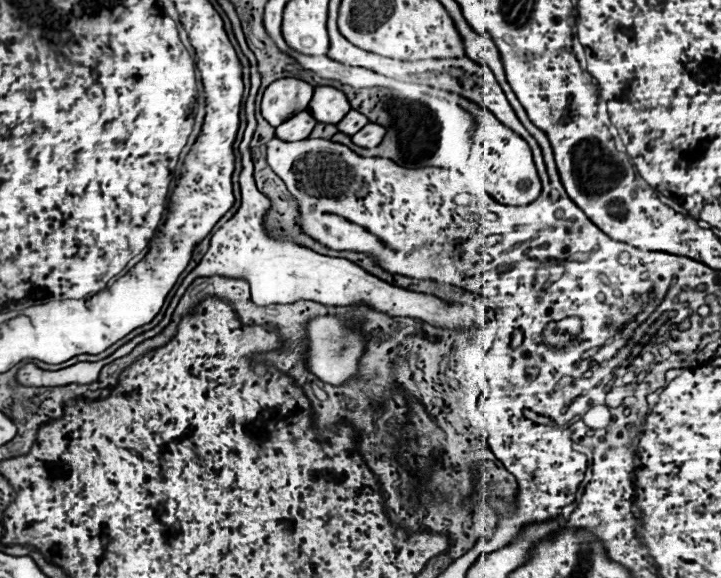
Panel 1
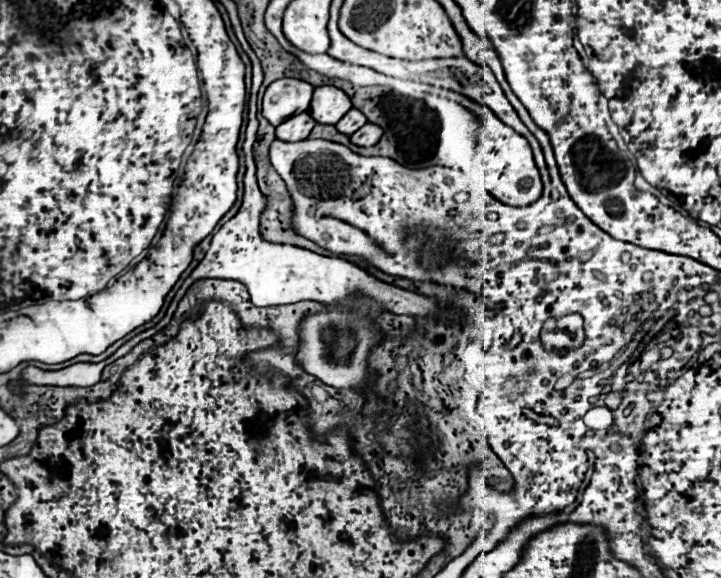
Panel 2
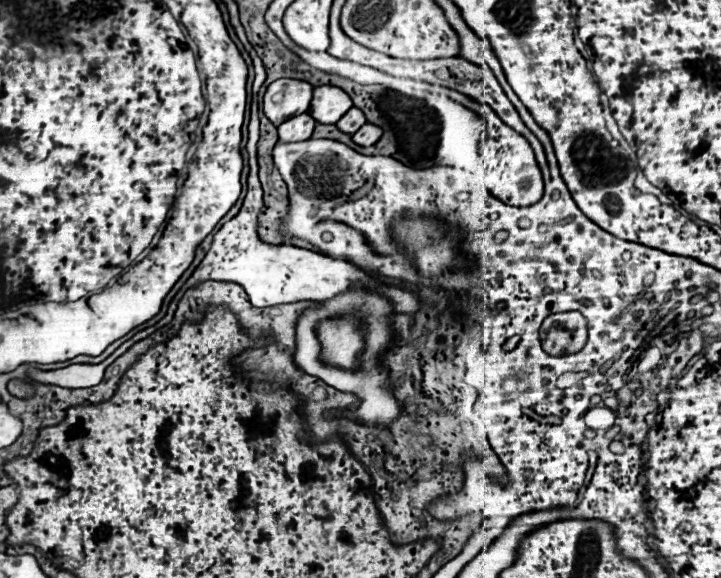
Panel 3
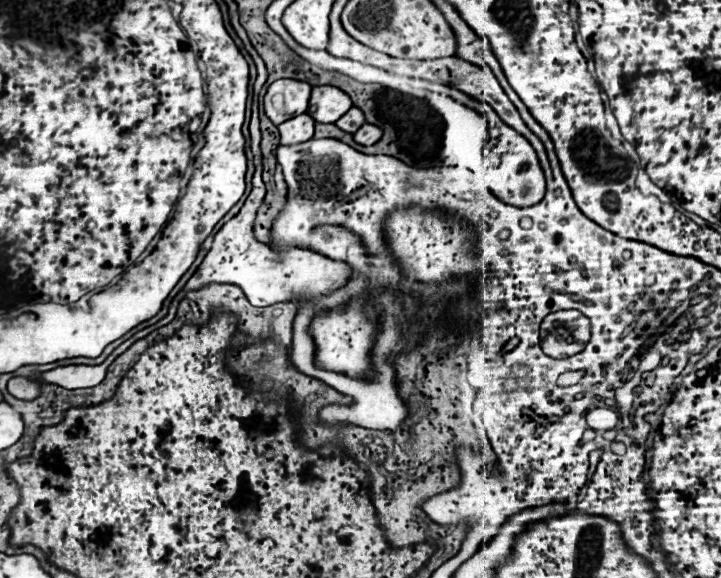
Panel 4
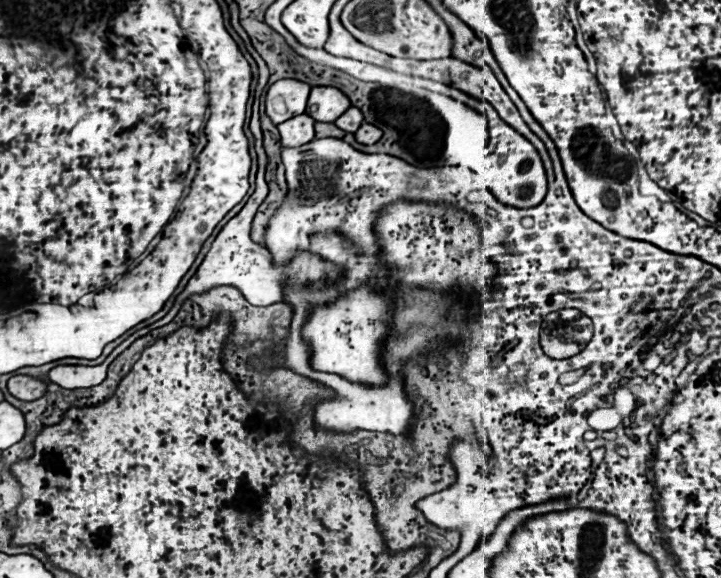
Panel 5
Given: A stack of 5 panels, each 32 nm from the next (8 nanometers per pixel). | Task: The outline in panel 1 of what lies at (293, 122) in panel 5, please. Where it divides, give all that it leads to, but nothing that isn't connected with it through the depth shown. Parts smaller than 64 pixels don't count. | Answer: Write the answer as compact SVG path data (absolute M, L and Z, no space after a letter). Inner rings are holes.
M300 112L298 116L292 116L290 120L282 122L282 124L276 128L276 136L278 136L280 140L286 140L286 142L306 140L316 124L318 124L318 122L310 116L310 112Z

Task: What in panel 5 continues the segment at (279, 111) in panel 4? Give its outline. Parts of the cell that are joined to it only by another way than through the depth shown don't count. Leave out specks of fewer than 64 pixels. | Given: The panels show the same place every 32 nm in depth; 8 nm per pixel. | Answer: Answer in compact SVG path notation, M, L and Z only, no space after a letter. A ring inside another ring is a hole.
M278 80L270 86L266 94L266 114L274 124L290 120L298 114L304 114L306 102L310 96L310 86L298 80Z

